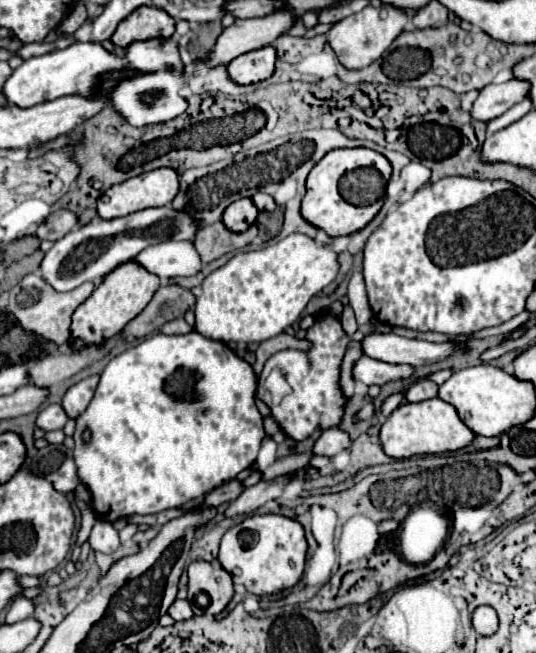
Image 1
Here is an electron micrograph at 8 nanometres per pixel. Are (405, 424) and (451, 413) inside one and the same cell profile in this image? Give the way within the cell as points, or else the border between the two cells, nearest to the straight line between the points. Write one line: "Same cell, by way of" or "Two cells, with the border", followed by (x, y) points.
Same cell, by way of (429, 424)

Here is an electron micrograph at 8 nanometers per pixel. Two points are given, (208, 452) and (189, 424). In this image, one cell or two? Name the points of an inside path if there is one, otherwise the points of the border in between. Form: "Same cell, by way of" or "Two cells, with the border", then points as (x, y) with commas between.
Same cell, by way of (199, 450)

